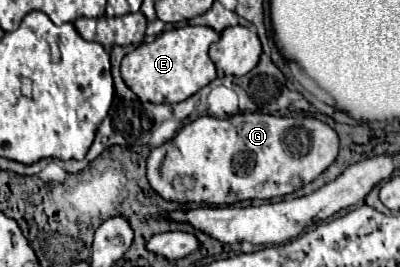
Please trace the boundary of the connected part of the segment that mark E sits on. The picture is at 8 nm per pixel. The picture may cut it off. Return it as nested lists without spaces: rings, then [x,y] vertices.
[[[181,26],[167,30],[153,42],[143,42],[133,52],[129,52],[121,62],[121,76],[141,102],[183,102],[217,78],[215,64],[207,54],[209,46],[217,40],[219,34],[215,34],[215,30],[207,30],[207,26]]]

